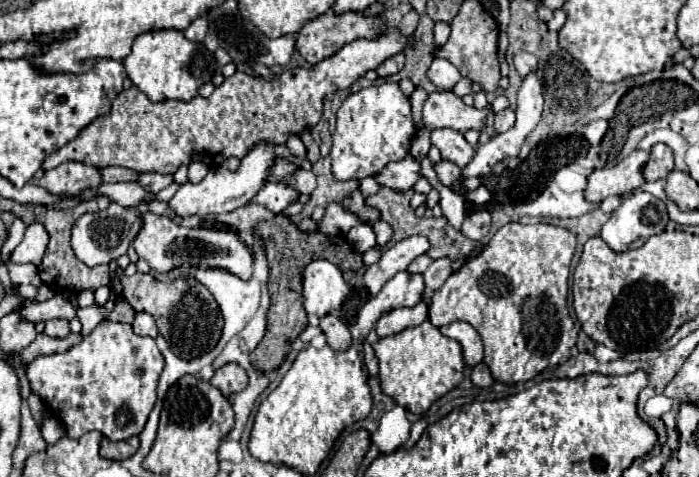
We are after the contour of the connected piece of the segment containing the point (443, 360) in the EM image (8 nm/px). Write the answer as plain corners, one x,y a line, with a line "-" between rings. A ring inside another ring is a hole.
431,321
409,327
389,337
381,337
373,345
373,351
379,359
381,391
389,395
397,405
417,415
425,413
433,401
443,397
463,379
465,363
461,355
461,345
445,337
435,325
431,325

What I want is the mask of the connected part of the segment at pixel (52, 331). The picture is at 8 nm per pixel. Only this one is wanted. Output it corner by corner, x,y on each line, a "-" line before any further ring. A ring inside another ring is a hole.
65,319
45,321
45,335
49,335
49,337
67,337
69,335
69,321
65,321

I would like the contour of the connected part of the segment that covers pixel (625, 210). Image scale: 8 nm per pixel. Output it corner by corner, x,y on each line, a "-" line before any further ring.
635,191
631,195
621,197
619,207
611,213
611,217
607,219
607,223
601,229
601,239
615,251
615,253
625,253
625,251
633,251
637,247
641,247
649,237
663,233
665,227
669,223
667,217
667,209
665,203
659,201
657,197
653,197
651,193
643,193
643,191

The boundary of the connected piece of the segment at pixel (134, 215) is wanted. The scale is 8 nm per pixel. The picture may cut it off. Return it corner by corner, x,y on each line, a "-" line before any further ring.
111,203
103,211
85,213
73,225
73,233
71,233
73,251
89,267
109,263
111,259
117,259
119,255
127,253
127,247
131,245
131,241
135,239
135,233
139,231
139,225
141,225
141,221
139,221
139,211
137,209
123,209
115,203

